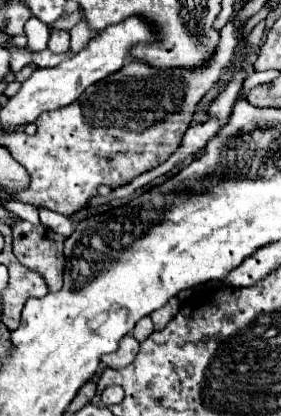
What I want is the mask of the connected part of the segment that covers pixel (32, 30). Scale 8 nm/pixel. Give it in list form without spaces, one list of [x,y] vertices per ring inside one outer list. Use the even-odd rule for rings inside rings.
[[[32,17],[26,25],[26,37],[28,37],[28,49],[30,51],[42,51],[46,49],[46,43],[48,43],[48,25],[44,25],[40,19]]]

